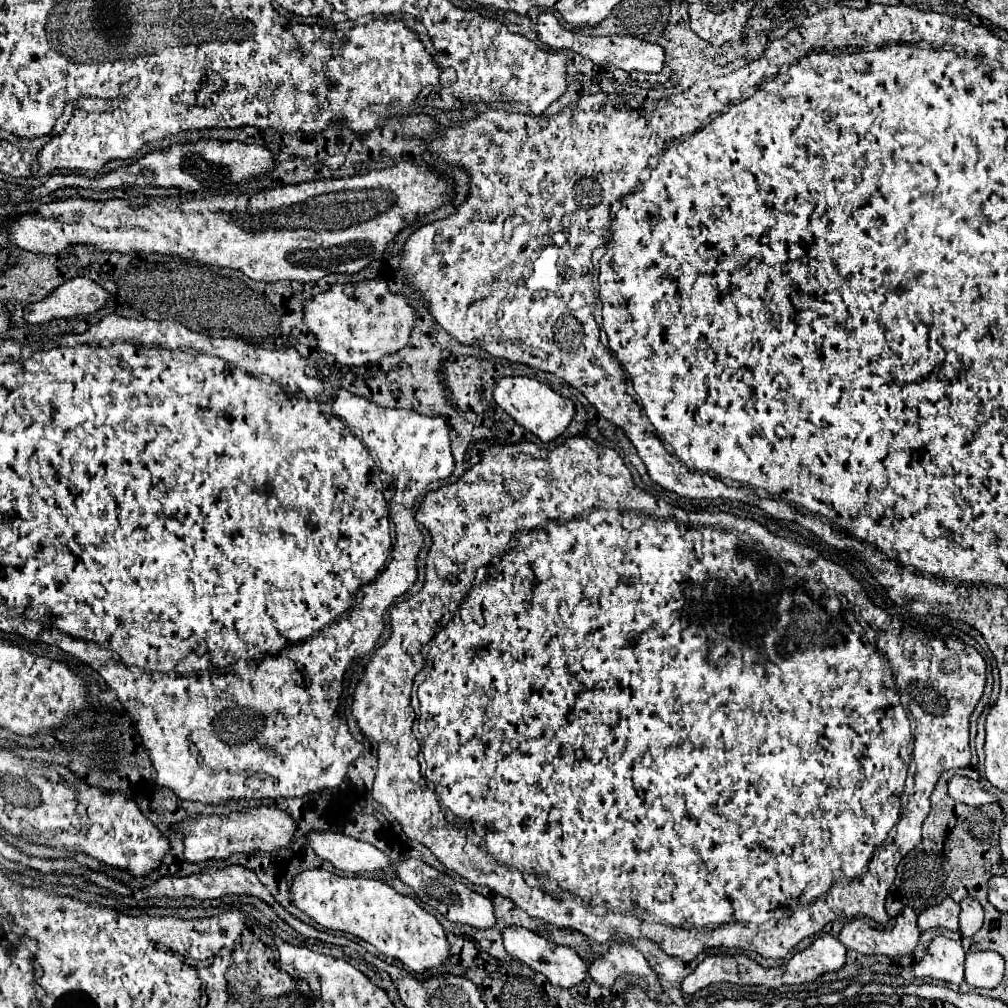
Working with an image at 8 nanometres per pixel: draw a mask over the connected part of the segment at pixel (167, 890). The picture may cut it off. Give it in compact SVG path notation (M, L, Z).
M229 864L225 868L203 868L199 870L197 874L191 874L191 876L183 876L183 878L177 878L177 876L163 876L159 880L155 880L153 884L145 886L145 888L133 888L131 890L133 898L137 900L143 900L143 898L149 898L149 896L169 896L169 898L183 898L183 896L191 896L191 898L197 898L197 900L211 900L211 898L221 898L221 896L227 896L227 894L249 894L249 896L257 896L261 898L263 902L267 902L269 906L273 906L273 910L289 924L293 926L299 934L303 934L305 938L317 938L319 940L319 930L301 922L299 918L291 916L289 912L285 912L279 902L269 894L269 890L259 882L257 874L245 866L239 866L239 864Z

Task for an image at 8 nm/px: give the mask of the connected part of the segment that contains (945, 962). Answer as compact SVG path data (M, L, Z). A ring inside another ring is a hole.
M935 936L925 956L913 964L913 974L919 978L935 978L953 984L961 984L963 978L965 950L957 940Z

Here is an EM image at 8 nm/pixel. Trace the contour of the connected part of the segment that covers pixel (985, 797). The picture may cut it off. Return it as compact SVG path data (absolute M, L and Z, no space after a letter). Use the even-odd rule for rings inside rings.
M953 776L947 782L949 786L949 796L957 802L969 804L969 806L985 806L997 800L995 794L987 792L981 788L981 784L973 778L965 778L965 776Z

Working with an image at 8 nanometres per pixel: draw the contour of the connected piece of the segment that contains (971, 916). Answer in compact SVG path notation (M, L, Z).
M975 898L961 900L961 920L959 930L963 936L973 936L983 926L983 906Z

